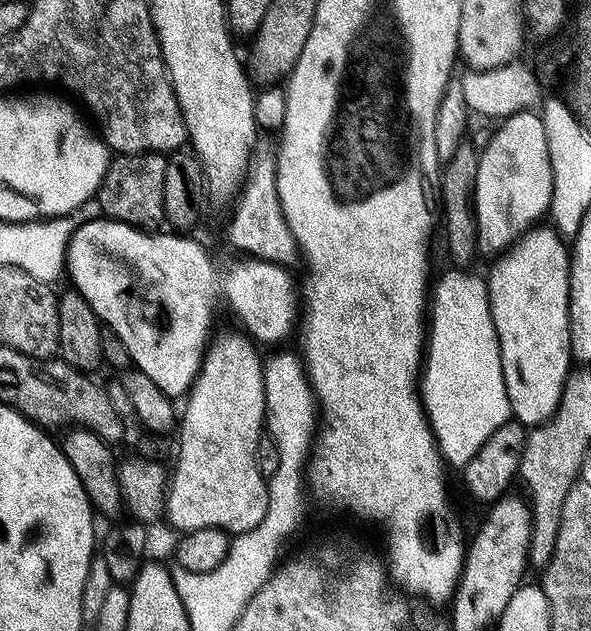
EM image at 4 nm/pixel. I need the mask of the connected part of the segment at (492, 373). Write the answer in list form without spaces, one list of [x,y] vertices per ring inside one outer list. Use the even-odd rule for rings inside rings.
[[[471,270],[450,271],[445,273],[439,281],[437,281],[438,279],[434,281],[433,295],[429,300],[429,335],[425,340],[425,363],[421,369],[421,399],[427,413],[427,419],[431,422],[431,431],[435,434],[439,451],[442,452],[444,461],[448,465],[456,464],[456,466],[462,466],[469,462],[469,458],[473,458],[473,454],[477,454],[477,450],[481,450],[481,442],[485,442],[485,438],[489,438],[489,434],[493,434],[493,430],[497,430],[497,426],[501,426],[506,420],[512,419],[512,415],[511,403],[505,390],[503,359],[499,353],[499,339],[497,338],[497,330],[493,326],[491,303],[487,297],[486,279],[482,275],[480,277],[474,276],[474,271]]]

